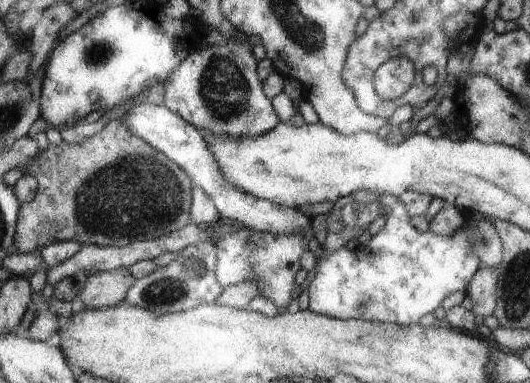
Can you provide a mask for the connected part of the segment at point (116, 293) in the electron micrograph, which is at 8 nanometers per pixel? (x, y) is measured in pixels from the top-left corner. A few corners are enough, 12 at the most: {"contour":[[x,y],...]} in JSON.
{"contour":[[126,267],[86,274],[77,294],[84,310],[125,301],[137,281]]}

